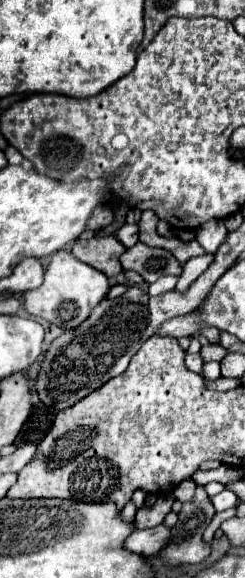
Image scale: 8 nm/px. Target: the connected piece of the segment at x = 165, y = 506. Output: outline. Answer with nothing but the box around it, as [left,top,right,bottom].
[136,494,176,528]

